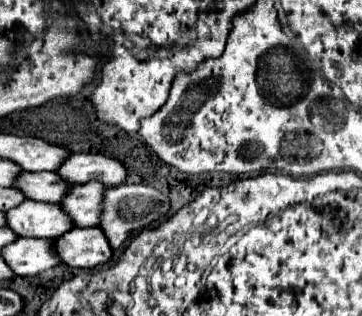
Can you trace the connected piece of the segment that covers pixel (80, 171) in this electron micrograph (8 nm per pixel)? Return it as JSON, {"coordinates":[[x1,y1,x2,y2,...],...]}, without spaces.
{"coordinates":[[72,153,66,157,66,163,56,169,60,179,66,179,70,183,88,183,88,181,100,181,108,187,124,183,126,169,104,155,80,155]]}

